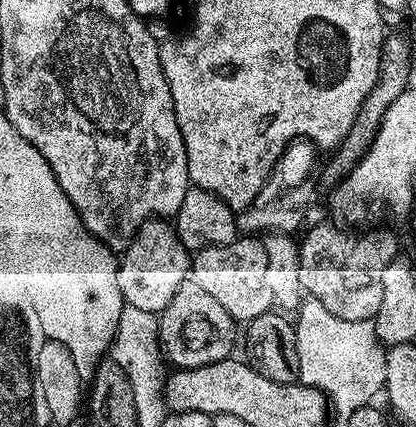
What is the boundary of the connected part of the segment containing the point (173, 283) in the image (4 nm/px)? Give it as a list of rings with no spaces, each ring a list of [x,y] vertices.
[[[160,217],[140,226],[118,262],[118,289],[122,289],[125,304],[134,309],[146,309],[146,313],[164,311],[190,275],[190,253],[176,236],[175,226]]]

